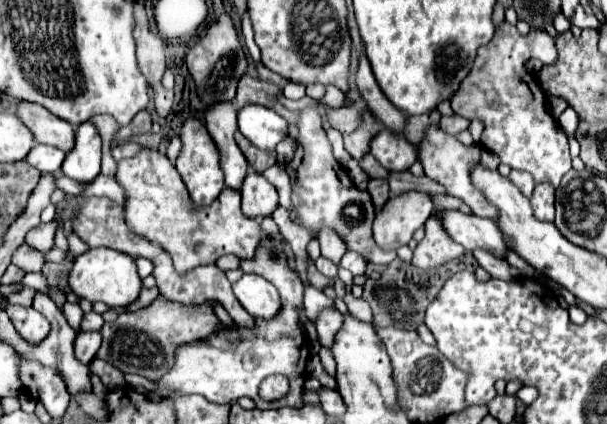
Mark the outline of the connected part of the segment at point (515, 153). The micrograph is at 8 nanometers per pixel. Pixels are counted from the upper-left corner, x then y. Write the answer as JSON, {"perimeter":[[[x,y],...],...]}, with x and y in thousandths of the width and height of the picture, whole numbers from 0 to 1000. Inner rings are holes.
{"perimeter":[[[829,54],[819,64],[812,92],[786,116],[779,163],[746,224],[743,257],[759,276],[792,281],[799,290],[792,342],[822,366],[825,384],[875,408],[885,432],[904,427],[918,441],[924,417],[941,399],[941,366],[934,323],[901,257],[898,219],[865,163],[868,139],[881,134],[881,125],[914,125],[911,87],[901,73],[855,83],[848,59]]]}

